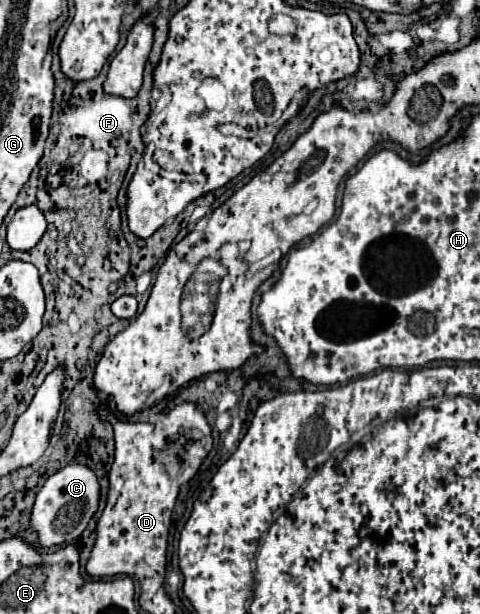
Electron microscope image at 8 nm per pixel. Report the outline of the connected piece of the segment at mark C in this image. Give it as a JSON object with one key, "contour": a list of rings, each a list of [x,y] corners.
{"contour":[[[68,464],[56,474],[52,474],[42,486],[42,490],[36,494],[36,502],[34,502],[32,518],[30,518],[32,528],[38,532],[40,546],[56,546],[66,542],[66,530],[68,530],[68,544],[74,542],[84,532],[92,516],[96,514],[98,502],[100,502],[98,476],[88,466]]]}

